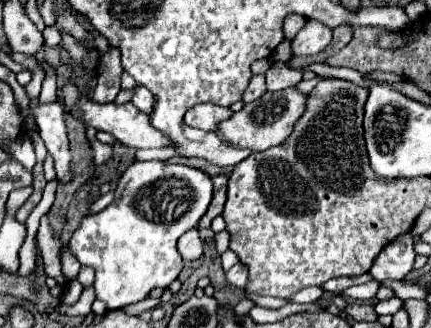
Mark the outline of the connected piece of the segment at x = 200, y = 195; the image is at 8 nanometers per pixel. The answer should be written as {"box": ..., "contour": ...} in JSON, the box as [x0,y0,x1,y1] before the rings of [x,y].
{"box":[68,161,212,309],"contour":[[[138,161],[122,173],[114,189],[114,201],[104,211],[86,215],[82,219],[82,223],[68,241],[68,249],[82,265],[94,269],[96,297],[104,301],[108,309],[118,309],[128,303],[142,301],[154,287],[166,289],[172,281],[178,279],[184,265],[176,241],[182,233],[198,225],[200,217],[208,209],[210,199],[212,181],[206,173],[188,165],[170,165],[164,161]]]}

